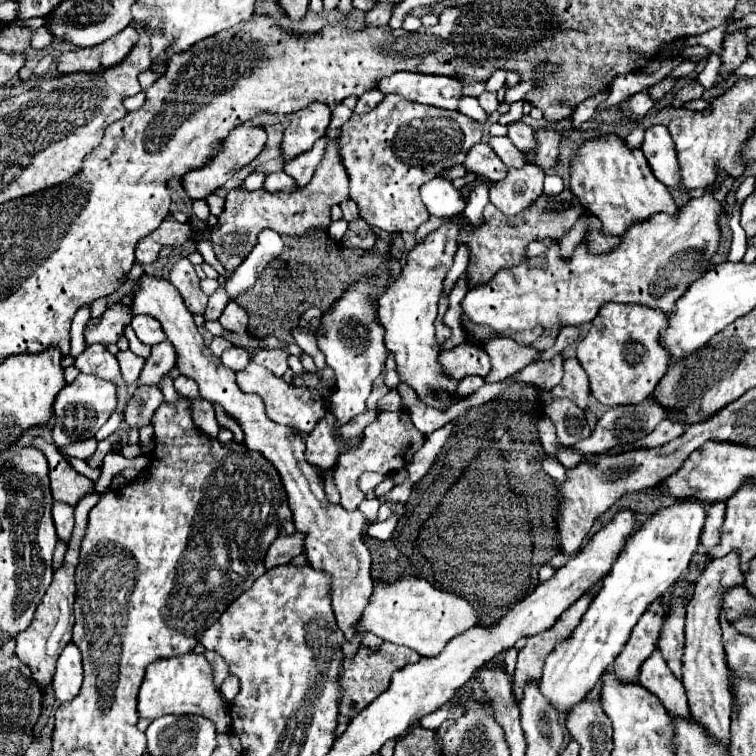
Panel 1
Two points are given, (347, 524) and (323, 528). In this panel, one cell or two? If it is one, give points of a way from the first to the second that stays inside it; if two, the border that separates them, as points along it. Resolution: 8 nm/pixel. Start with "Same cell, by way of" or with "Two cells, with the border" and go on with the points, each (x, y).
Same cell, by way of (335, 524)

